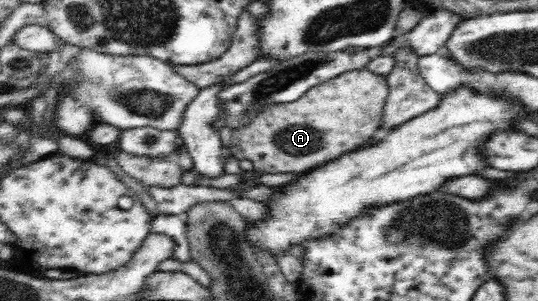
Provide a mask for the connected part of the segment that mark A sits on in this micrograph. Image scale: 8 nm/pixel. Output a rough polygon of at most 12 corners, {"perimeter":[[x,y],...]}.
{"perimeter":[[346,72],[232,131],[260,174],[303,173],[368,143],[387,77]]}

